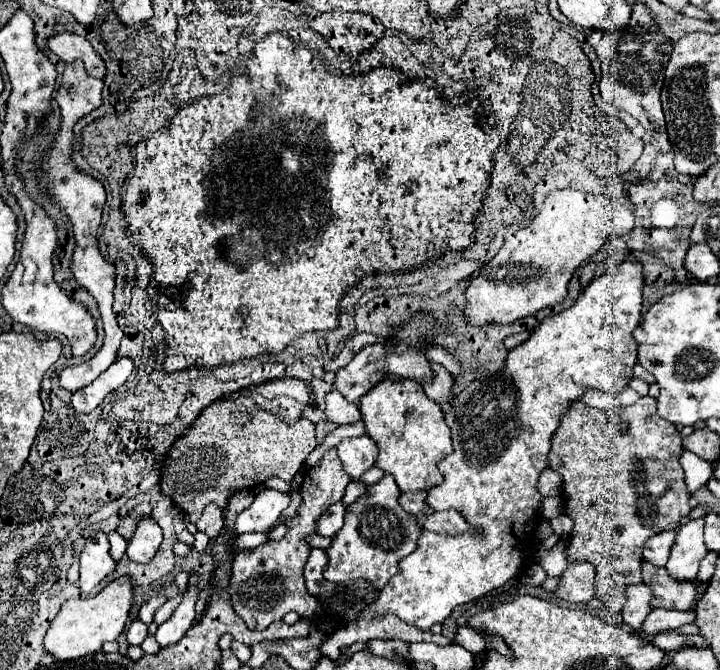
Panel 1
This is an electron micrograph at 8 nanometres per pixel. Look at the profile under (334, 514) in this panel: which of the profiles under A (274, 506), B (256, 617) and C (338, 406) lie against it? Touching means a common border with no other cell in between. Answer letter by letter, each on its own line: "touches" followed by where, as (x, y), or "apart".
A: apart
B: touches (323, 513)
C: apart

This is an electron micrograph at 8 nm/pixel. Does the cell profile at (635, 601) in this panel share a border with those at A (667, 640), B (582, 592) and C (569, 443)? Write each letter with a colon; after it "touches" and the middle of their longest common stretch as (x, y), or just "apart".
A: apart
B: apart
C: touches (625, 592)

